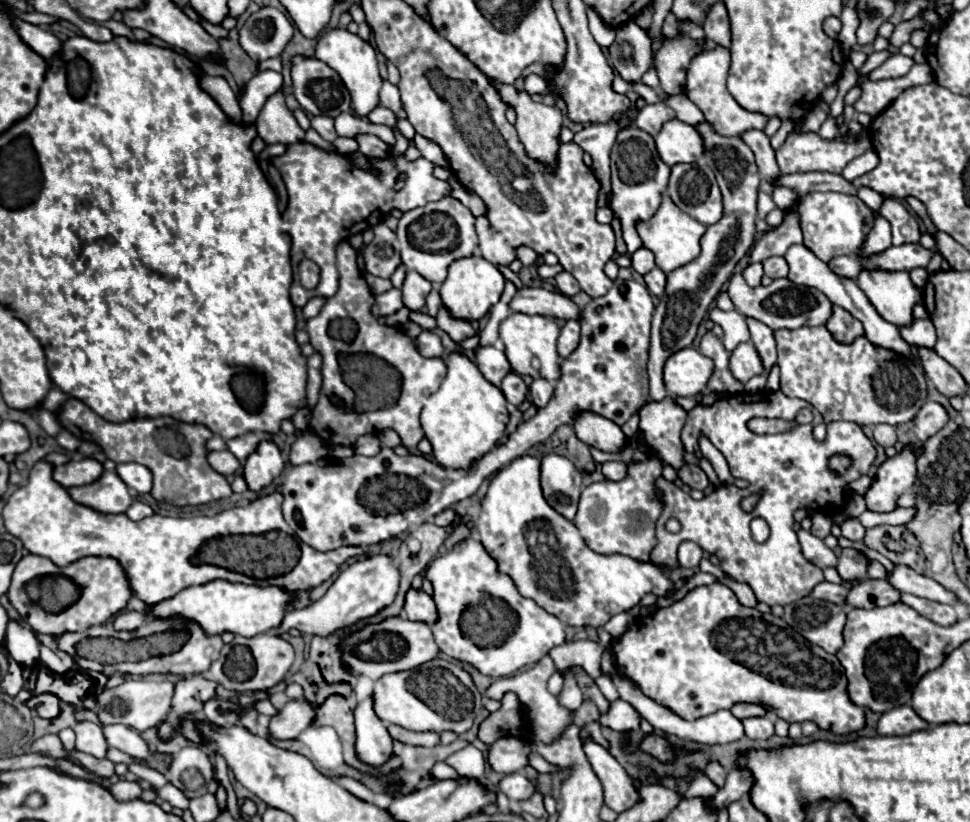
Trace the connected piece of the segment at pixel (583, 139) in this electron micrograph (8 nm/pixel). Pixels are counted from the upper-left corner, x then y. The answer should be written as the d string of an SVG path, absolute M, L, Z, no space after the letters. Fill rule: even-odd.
M612 120L612 124L590 124L574 134L574 142L592 156L592 168L596 178L600 180L604 192L600 192L600 206L606 202L606 194L610 190L610 148L616 140L616 134L628 120Z

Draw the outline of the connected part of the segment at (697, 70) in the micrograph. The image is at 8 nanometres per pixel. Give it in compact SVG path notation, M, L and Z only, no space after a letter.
M714 48L696 54L686 70L686 96L702 110L704 118L724 136L740 136L742 132L752 128L764 130L768 124L768 116L742 108L726 88L730 62L731 54L728 48Z

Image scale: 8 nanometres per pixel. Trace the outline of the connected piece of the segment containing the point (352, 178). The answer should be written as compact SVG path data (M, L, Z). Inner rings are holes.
M306 142L290 144L282 156L272 158L272 164L282 174L290 198L290 204L282 214L282 218L286 222L286 232L290 234L292 240L292 252L290 252L292 268L296 272L300 260L304 258L314 260L320 266L320 284L314 290L306 290L298 282L292 282L290 296L296 308L302 308L310 298L316 296L330 298L336 294L338 290L336 246L342 240L382 222L392 208L406 212L424 206L432 200L440 200L450 192L448 182L434 178L432 174L434 166L424 158L418 158L416 162L406 162L404 156L400 156L398 160L388 158L370 162L374 168L380 170L380 176L372 176L364 170L358 170L356 166L350 164L348 156L342 156L338 152L330 154ZM402 174L404 174L404 186L402 190L394 192L392 186Z

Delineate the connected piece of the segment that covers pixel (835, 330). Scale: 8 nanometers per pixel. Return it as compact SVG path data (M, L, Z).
M832 308L832 320L828 320L826 328L832 332L832 336L836 336L836 340L848 344L852 342L856 336L862 336L864 334L864 328L862 324L848 316L848 312L844 312L844 308Z

